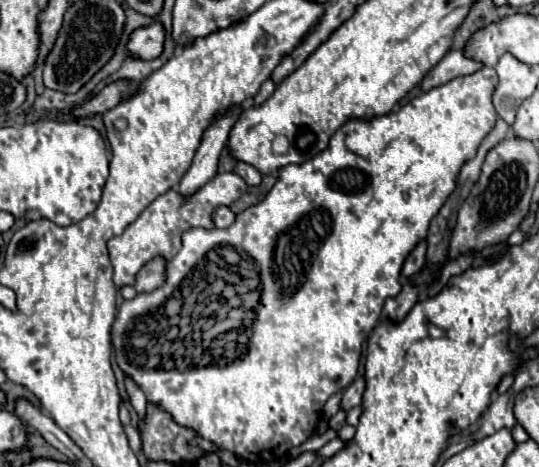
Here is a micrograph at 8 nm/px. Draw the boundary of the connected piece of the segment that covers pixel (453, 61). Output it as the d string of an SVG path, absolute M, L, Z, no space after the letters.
M450 50L430 72L426 72L426 76L422 78L420 88L426 92L430 88L436 88L444 82L450 82L456 76L464 76L464 74L472 74L480 68L482 64L472 62L470 58L464 58L464 54L460 50Z

